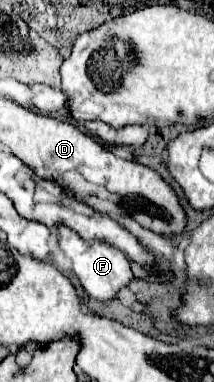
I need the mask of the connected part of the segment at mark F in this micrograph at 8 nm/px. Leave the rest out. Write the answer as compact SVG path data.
M56 226L56 230L58 230L60 250L64 252L66 258L72 260L74 274L78 276L80 284L92 298L102 300L102 302L112 300L120 292L120 288L124 288L132 280L132 270L130 270L128 258L112 244L108 244L104 240L84 240L68 226Z

